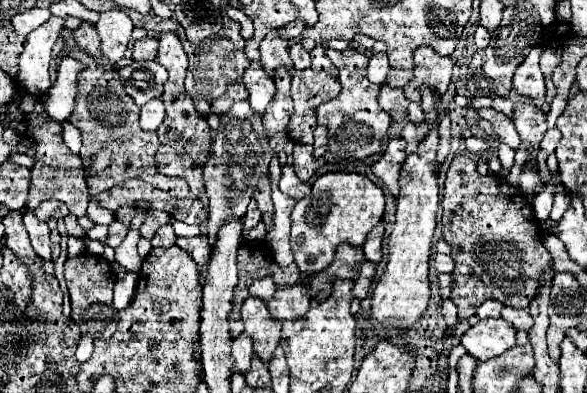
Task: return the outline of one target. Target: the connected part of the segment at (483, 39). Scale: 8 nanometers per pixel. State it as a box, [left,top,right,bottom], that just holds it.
[474,26,491,49]

